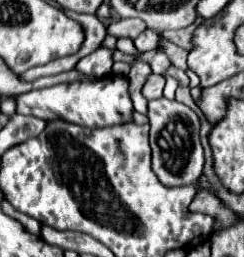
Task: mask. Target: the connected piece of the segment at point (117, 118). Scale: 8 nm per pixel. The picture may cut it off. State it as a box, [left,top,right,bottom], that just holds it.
[17,75,133,127]

